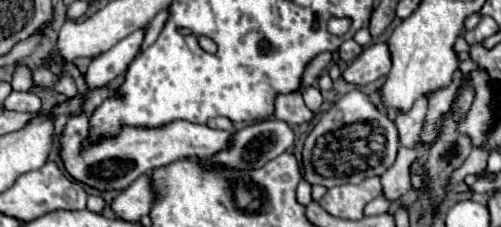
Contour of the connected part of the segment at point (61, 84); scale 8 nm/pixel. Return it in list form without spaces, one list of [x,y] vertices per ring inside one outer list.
[[[61,76],[61,80],[53,88],[44,88],[44,90],[63,92],[67,98],[71,98],[77,92],[77,86],[75,86],[75,80],[71,76]]]

